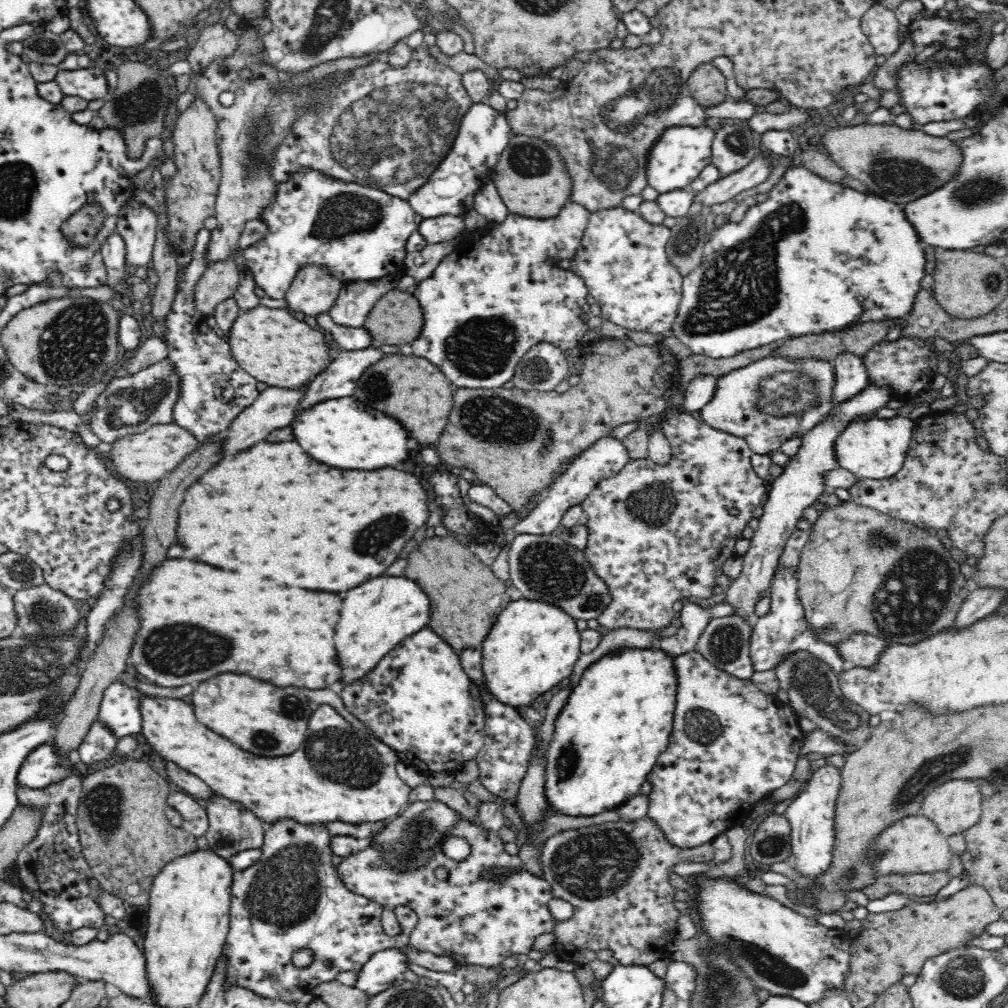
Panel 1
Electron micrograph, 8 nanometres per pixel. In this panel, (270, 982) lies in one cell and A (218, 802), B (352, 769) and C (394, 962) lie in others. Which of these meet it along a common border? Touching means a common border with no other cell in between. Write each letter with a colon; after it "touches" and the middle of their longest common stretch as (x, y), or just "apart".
A: touches (263, 840)
B: touches (298, 822)
C: touches (379, 951)

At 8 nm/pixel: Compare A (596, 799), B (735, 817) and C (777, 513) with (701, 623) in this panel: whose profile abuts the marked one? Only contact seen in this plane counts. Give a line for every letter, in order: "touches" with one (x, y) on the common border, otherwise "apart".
A: touches (665, 651)
B: touches (684, 652)
C: touches (730, 603)

